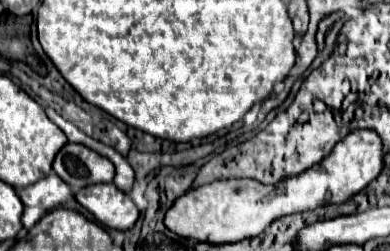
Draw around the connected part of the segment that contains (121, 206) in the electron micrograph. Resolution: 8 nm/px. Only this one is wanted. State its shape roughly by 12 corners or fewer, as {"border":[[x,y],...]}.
{"border":[[113,183],[75,197],[106,228],[127,231],[137,205]]}

